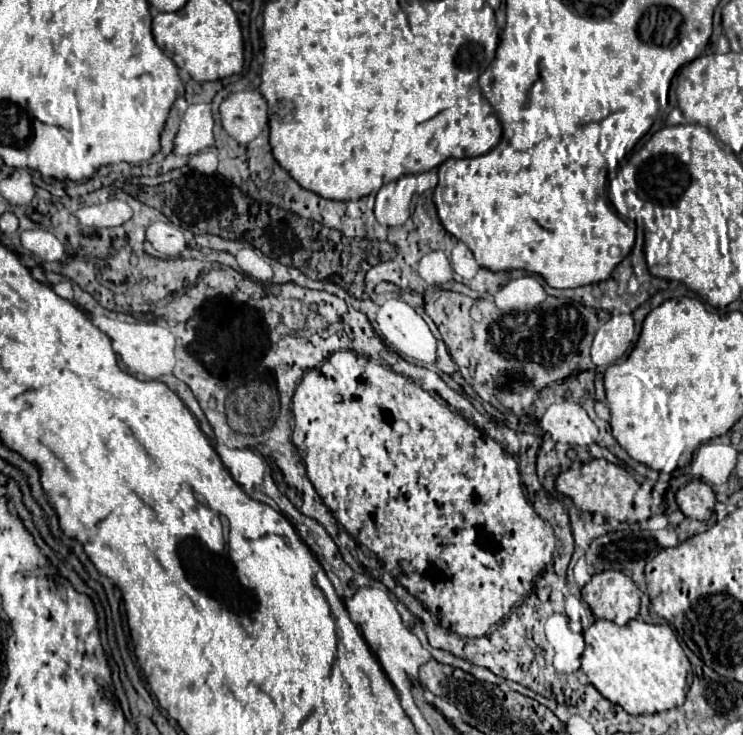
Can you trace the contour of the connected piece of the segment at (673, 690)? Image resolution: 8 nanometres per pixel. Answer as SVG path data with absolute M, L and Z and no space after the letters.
M636 617L620 627L612 621L598 619L584 631L584 641L584 675L610 703L620 705L626 713L648 715L684 703L690 689L688 671L692 666L670 625L650 625Z

